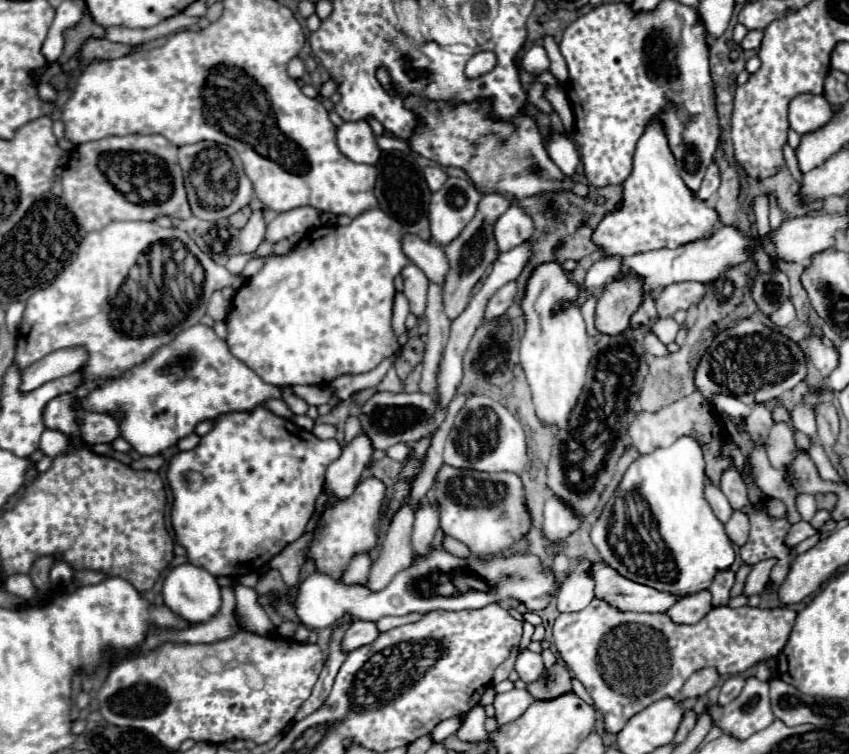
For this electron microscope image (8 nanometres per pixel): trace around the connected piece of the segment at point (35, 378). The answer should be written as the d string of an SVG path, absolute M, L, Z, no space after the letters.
M65 347L45 355L41 361L35 361L22 372L21 391L37 389L45 381L53 381L63 377L65 373L73 373L87 361L87 351L83 347Z

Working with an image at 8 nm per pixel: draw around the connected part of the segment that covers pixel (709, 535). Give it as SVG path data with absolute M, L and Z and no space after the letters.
M681 437L669 447L659 447L645 457L637 457L591 529L591 541L601 553L601 559L619 569L623 577L671 595L685 597L709 589L713 577L733 565L735 551L723 523L709 509L703 487L705 459L701 447L691 437Z

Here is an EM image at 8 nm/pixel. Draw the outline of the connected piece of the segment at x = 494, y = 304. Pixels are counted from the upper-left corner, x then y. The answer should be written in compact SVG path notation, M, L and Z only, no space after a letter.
M509 281L491 297L485 317L497 317L497 313L505 313L515 303L515 295L517 295L517 283Z

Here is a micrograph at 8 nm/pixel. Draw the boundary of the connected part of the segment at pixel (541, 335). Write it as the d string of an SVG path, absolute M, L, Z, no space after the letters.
M555 261L537 267L527 283L525 297L521 307L527 317L527 329L521 339L521 365L525 369L533 405L539 421L543 425L567 427L571 411L577 405L577 399L583 391L587 367L591 361L593 341L585 331L585 321L579 309L565 309L561 317L549 317L549 309L553 309L553 301L561 301L561 297L573 297L577 293L577 285L569 279L563 267Z

